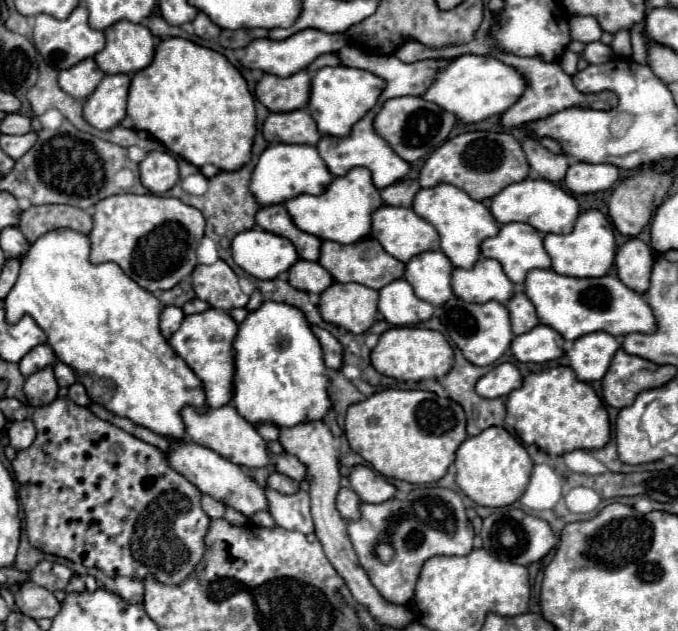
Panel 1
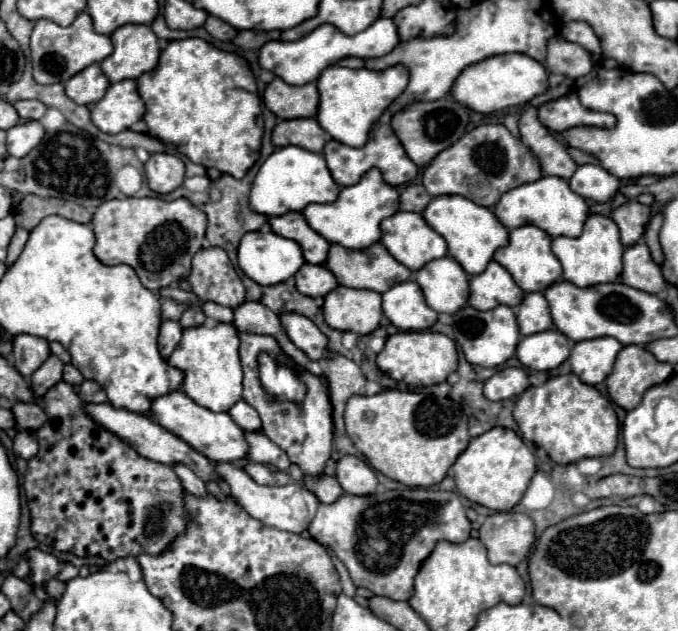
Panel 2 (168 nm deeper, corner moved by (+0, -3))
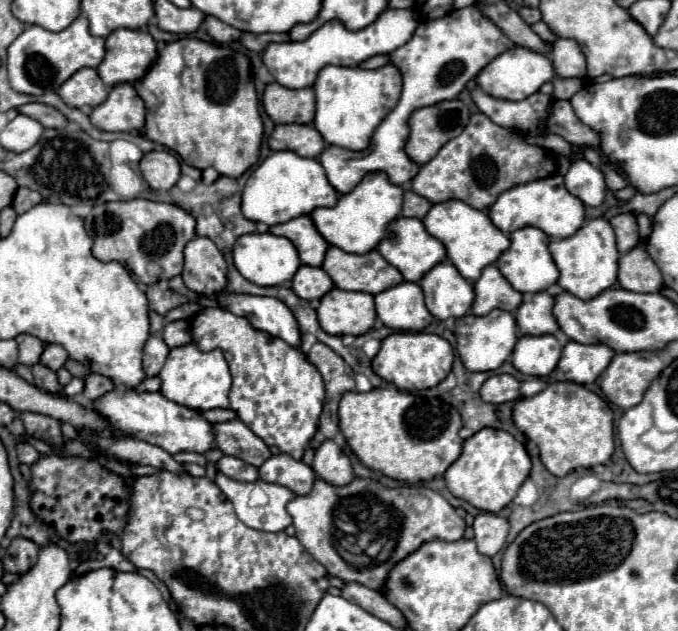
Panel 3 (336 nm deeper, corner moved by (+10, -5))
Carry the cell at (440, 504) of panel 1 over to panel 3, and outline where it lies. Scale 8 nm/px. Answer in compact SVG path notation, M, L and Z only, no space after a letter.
M321 478L315 480L311 494L297 496L287 504L287 512L293 516L295 536L303 548L321 562L331 576L341 578L343 582L357 582L377 592L387 592L387 576L391 568L415 552L421 544L429 540L455 542L463 538L465 520L457 516L455 508L437 492L425 485L402 485L401 488L385 488L377 480L355 478L347 486L331 486Z

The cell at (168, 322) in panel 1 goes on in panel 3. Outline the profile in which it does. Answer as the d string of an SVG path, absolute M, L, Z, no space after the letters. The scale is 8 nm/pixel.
M151 334L147 344L145 344L145 354L143 354L143 368L147 376L157 376L159 370L165 364L165 358L169 354L169 346L165 340L157 334Z

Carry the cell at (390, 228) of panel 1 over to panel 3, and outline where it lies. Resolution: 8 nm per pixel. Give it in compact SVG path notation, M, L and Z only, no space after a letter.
M397 218L389 224L389 238L381 240L381 244L377 246L377 250L381 252L381 256L391 264L397 266L397 270L401 270L403 278L407 282L417 282L425 272L429 272L435 264L445 260L445 248L443 244L433 238L431 234L427 234L423 222L419 218Z

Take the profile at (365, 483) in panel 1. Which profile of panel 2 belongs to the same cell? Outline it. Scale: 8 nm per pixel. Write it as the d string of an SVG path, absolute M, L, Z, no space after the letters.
M341 456L337 460L337 470L335 478L339 480L341 488L347 494L355 496L365 496L365 494L375 494L377 492L377 476L371 470L371 466L359 458L359 456Z

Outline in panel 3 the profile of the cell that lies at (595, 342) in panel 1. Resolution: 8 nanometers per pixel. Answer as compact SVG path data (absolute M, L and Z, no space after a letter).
M567 342L559 360L559 368L565 372L567 380L591 384L605 370L605 366L609 366L613 354L615 352L605 344Z

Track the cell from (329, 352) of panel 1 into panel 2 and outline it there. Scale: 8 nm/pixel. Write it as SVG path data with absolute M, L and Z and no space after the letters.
M281 312L279 320L289 340L311 360L319 360L327 354L327 336L323 336L323 332L319 332L319 328L307 316L295 312Z

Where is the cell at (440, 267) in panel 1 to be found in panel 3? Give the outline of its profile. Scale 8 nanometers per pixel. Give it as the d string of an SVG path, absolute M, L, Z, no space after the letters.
M449 260L433 266L419 280L419 286L425 294L425 306L437 320L465 316L475 298L473 284Z

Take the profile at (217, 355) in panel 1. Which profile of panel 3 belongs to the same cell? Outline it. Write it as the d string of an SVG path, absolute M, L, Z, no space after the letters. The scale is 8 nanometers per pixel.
M195 342L177 346L169 350L169 358L159 372L161 394L177 404L183 404L193 410L211 410L211 408L229 408L229 390L231 374L221 350L201 352Z

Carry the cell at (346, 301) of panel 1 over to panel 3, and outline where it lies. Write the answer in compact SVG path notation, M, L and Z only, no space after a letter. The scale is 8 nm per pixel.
M333 288L321 298L317 316L321 328L327 334L365 334L373 328L375 322L373 296L365 292L347 292Z

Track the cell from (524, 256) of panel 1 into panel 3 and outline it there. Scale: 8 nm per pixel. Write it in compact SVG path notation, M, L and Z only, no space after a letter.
M525 226L521 230L511 232L509 240L511 240L511 246L497 258L495 264L517 292L521 292L521 294L543 292L545 288L549 288L551 284L557 282L559 270L557 270L549 250L547 250L549 238L547 238L545 232L541 232L539 228L533 228L533 226Z

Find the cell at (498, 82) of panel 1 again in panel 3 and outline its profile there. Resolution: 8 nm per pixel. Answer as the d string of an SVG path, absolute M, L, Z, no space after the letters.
M515 46L505 54L497 56L493 62L489 62L489 66L485 66L481 74L475 76L475 82L477 86L481 86L481 90L485 90L487 94L493 94L493 98L521 100L521 98L529 98L529 94L535 94L541 88L541 84L549 82L553 76L555 76L555 70L547 56Z

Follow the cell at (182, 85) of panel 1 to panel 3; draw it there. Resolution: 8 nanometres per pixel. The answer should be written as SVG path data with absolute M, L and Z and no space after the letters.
M181 38L159 52L149 72L135 82L135 90L147 108L145 136L177 152L185 164L199 170L215 168L223 176L239 178L257 162L263 122L245 54L197 38Z

